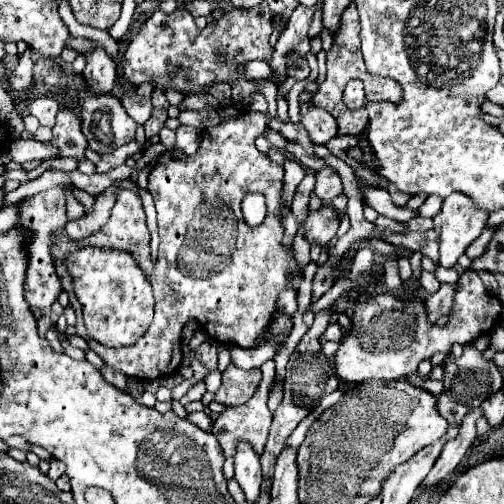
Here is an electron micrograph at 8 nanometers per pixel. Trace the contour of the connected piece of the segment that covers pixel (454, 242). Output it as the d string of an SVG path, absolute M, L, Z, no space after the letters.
M452 192L434 216L440 242L440 266L452 268L464 250L482 234L488 212L478 208L464 192Z

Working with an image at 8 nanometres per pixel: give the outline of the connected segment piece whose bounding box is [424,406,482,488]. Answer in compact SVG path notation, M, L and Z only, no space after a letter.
M482 406L474 408L472 412L468 412L468 416L464 416L458 436L448 440L434 464L434 468L430 470L430 474L424 480L424 486L432 488L436 486L440 480L444 480L466 456L466 450L472 446L472 442L476 440L476 420L482 416Z

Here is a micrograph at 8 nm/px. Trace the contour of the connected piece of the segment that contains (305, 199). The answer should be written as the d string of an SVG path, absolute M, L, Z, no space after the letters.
M316 173L306 174L304 179L298 185L293 197L291 212L299 225L308 215L308 205L310 194L313 191L316 183Z

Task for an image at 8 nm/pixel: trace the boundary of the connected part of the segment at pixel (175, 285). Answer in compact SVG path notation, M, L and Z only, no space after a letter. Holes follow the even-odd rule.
M242 112L232 118L222 118L218 126L206 128L200 148L194 154L162 154L158 158L148 174L148 190L154 196L160 230L156 264L152 264L150 256L150 234L141 199L129 189L118 192L106 226L76 244L76 248L116 248L130 254L154 290L156 306L152 326L136 344L108 348L88 338L80 322L80 302L74 294L72 276L62 276L62 286L78 316L76 334L84 336L88 346L108 366L138 380L170 376L182 362L180 332L188 318L196 318L210 338L220 344L254 348L278 310L278 296L288 290L288 284L298 294L304 274L294 258L294 248L282 244L284 228L278 212L284 169L258 152L254 144L269 129L266 114ZM248 192L262 192L266 196L268 214L260 226L248 226L242 218L240 204Z

